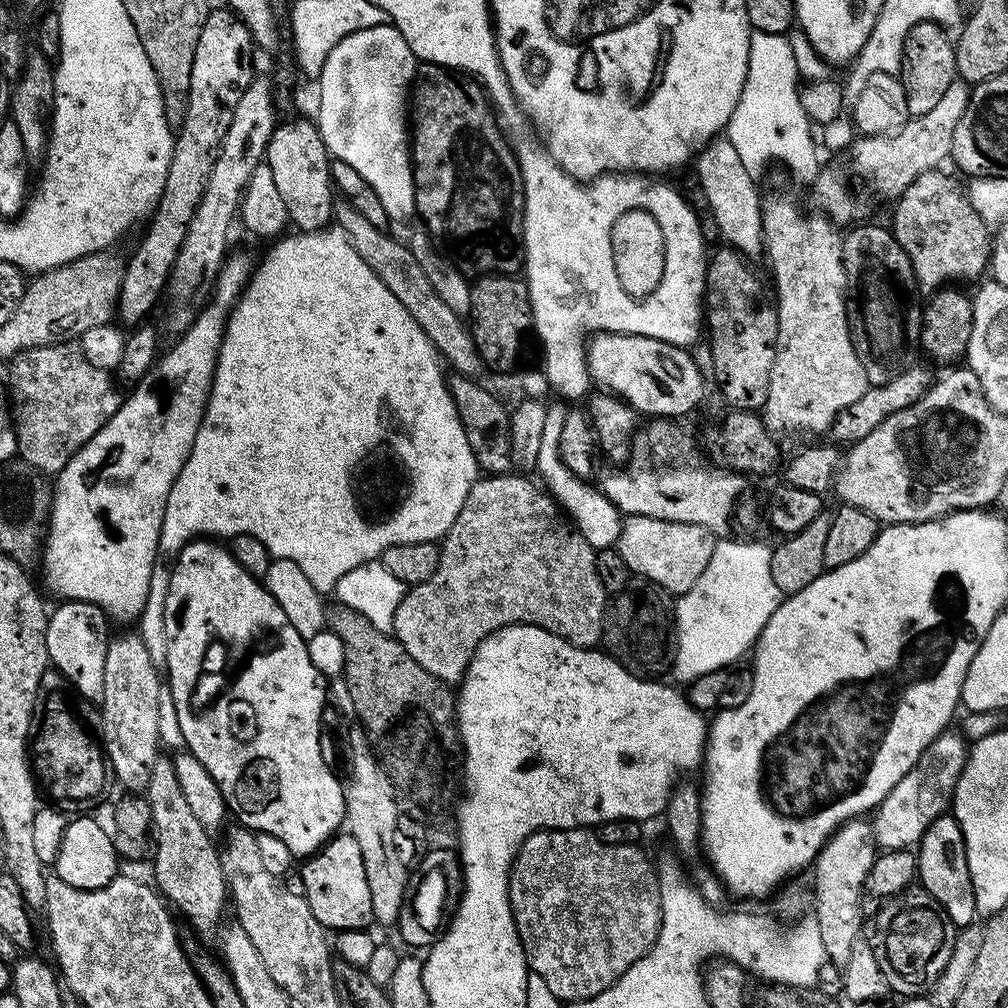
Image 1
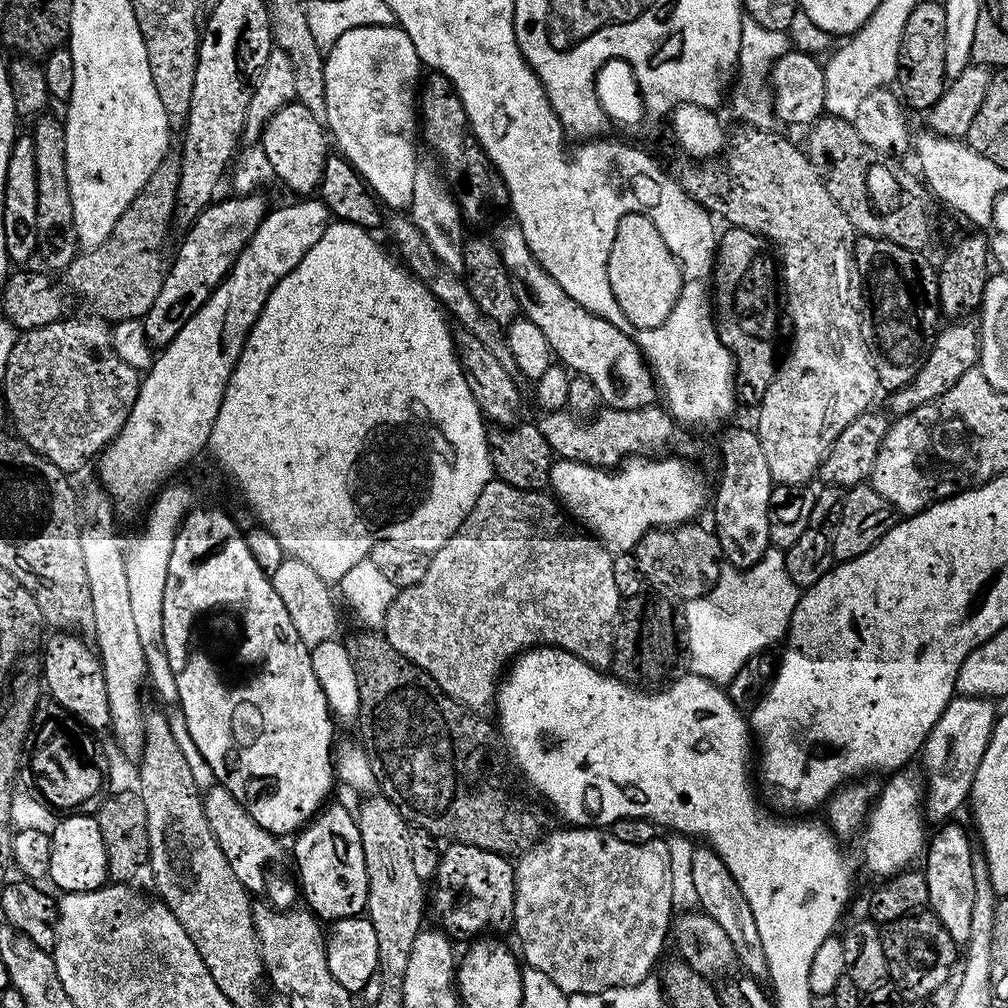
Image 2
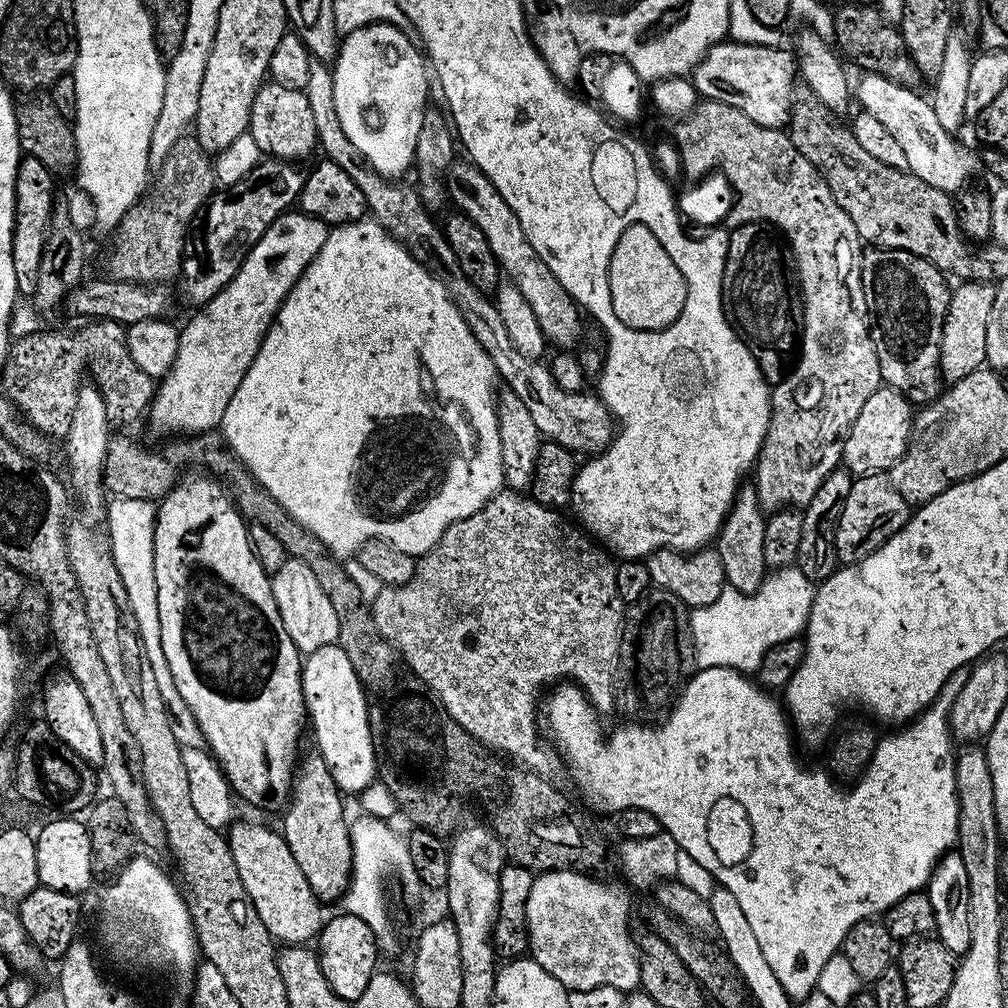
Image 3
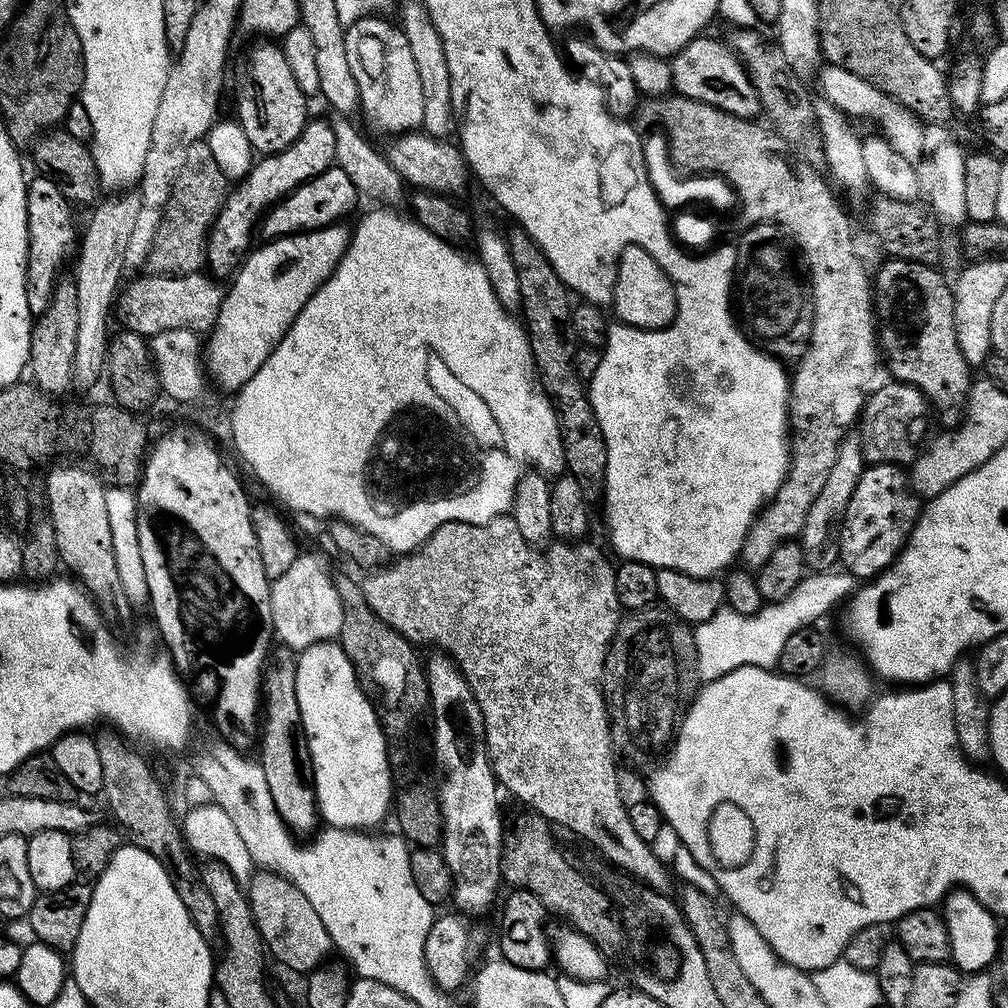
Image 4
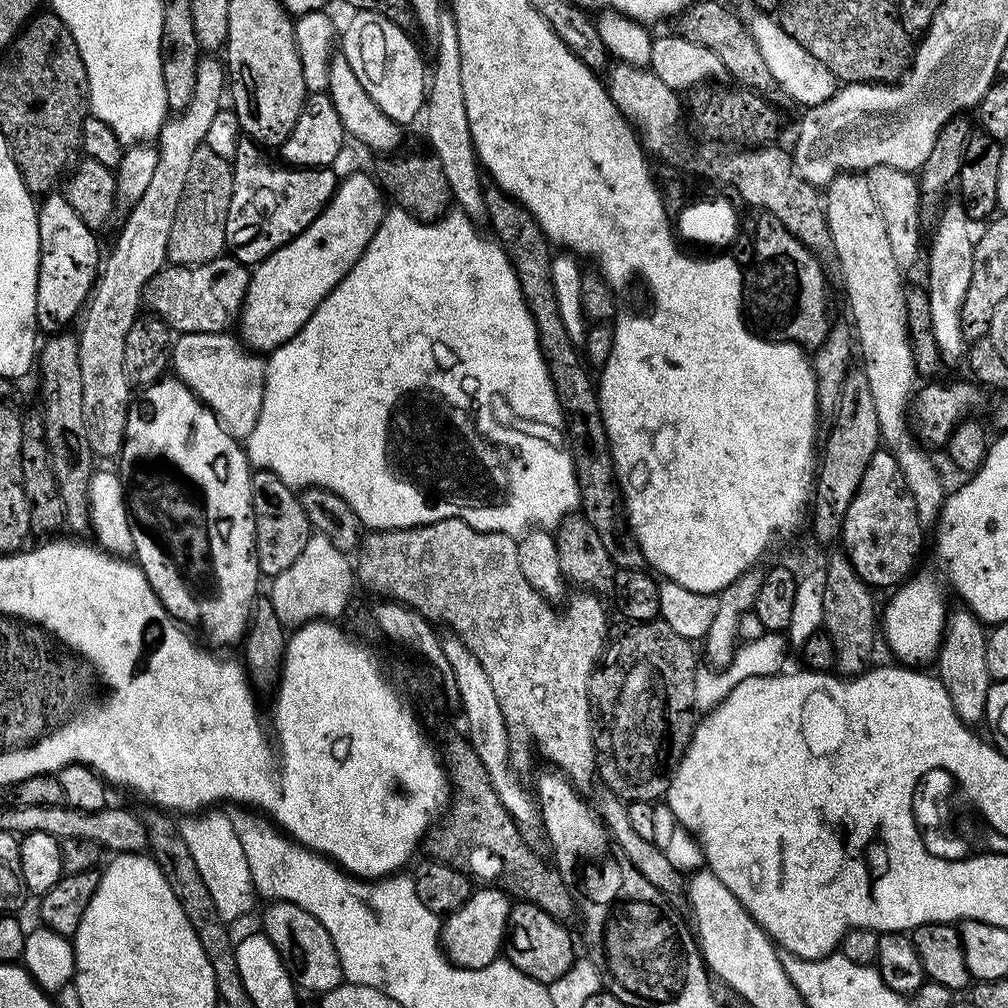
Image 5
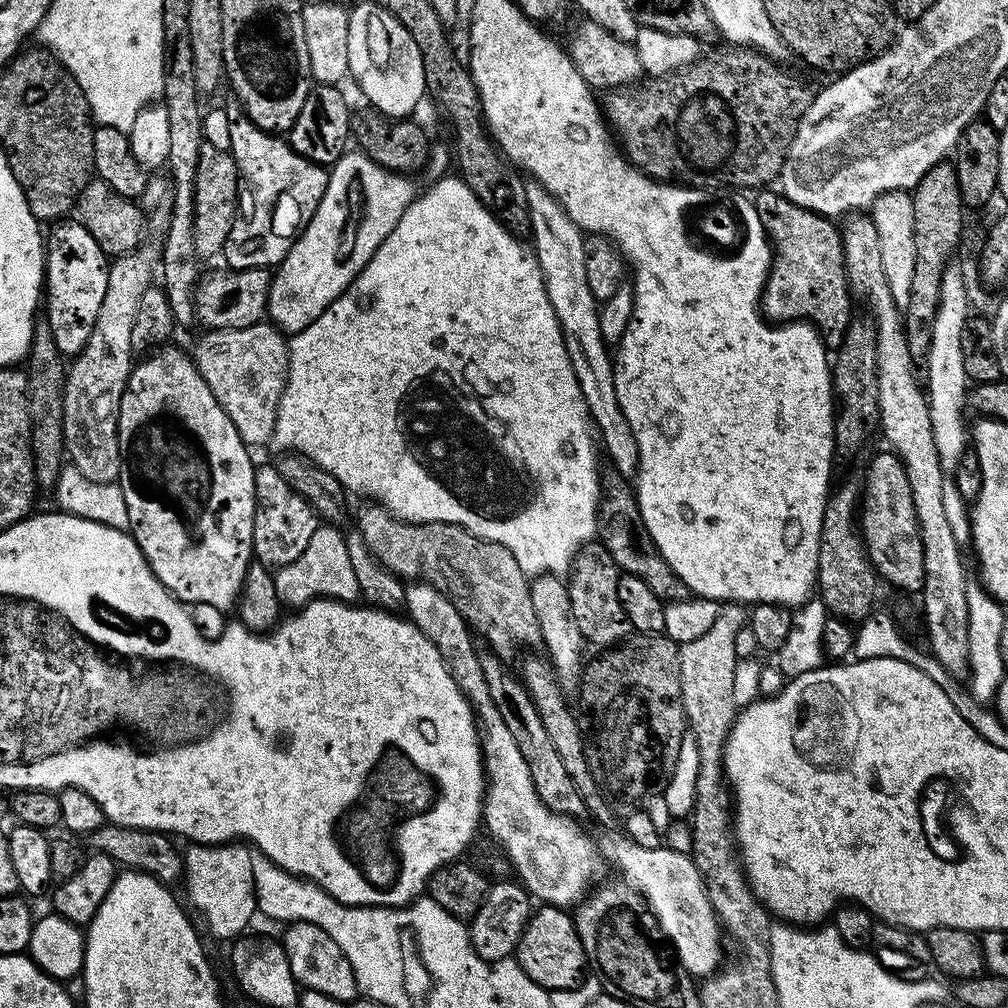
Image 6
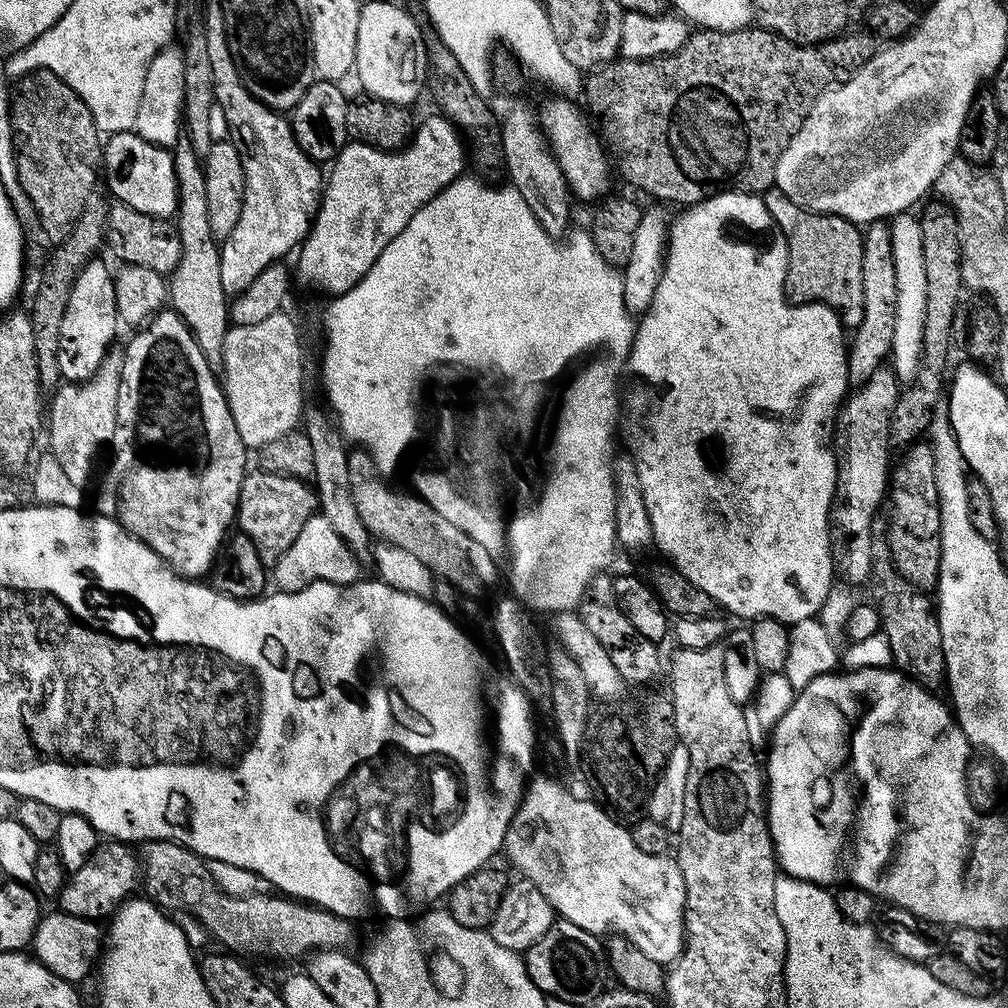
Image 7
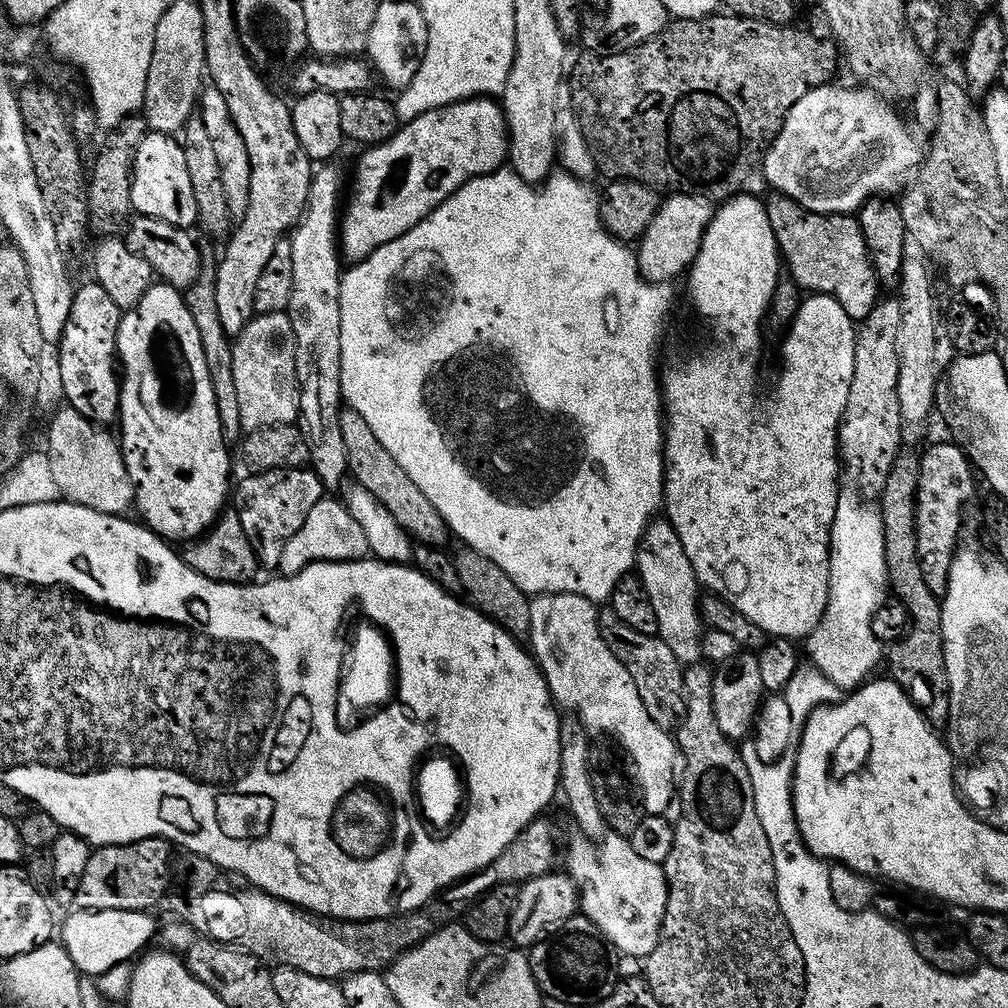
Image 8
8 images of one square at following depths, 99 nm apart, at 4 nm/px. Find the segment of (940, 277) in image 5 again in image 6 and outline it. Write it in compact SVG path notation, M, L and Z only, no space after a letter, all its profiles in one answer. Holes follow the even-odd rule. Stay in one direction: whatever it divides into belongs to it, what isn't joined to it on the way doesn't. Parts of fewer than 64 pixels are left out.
M958 262L948 264L942 274L942 287L939 295L938 314L934 318L934 338L931 339L930 354L926 371L928 371L928 384L926 380L926 395L928 397L928 409L930 410L930 422L934 430L934 446L938 446L938 458L945 474L955 473L956 467L963 461L966 449L969 447L970 436L964 433L964 420L960 414L966 410L966 389L970 381L966 374L966 366L962 362L962 330L970 319L970 298L968 296L968 284L963 268Z

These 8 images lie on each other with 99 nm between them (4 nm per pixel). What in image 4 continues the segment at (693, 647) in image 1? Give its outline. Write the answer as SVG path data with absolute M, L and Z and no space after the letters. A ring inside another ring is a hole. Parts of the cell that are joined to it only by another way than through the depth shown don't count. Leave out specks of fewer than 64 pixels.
M829 570L827 572L812 572L805 575L798 586L779 602L768 602L758 610L757 613L746 614L736 613L729 606L721 607L710 619L701 624L695 625L696 634L696 657L698 658L698 670L700 671L701 681L716 680L722 674L730 670L738 670L738 666L758 666L759 668L775 669L780 662L782 646L790 639L790 634L794 634L803 628L811 628L820 620L840 599L851 597L858 587L857 577L843 570Z

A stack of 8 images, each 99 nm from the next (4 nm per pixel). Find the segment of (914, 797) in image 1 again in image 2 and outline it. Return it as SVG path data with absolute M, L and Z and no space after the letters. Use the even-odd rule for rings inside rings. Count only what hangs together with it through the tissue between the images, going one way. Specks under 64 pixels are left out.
M953 695L938 722L934 722L918 756L918 760L924 763L923 783L926 785L926 816L929 821L951 821L955 817L952 815L963 804L965 807L966 801L971 797L972 783L978 774L982 754L986 754L986 746L997 719L998 708L991 699Z

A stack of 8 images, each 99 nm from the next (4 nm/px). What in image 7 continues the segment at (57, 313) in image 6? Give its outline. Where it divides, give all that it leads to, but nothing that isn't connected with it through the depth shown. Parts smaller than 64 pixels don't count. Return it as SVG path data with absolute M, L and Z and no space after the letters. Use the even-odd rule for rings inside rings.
M93 258L74 278L70 302L66 302L66 314L63 315L58 341L58 369L61 377L68 382L89 380L98 366L102 366L104 355L113 347L116 328L118 317L114 298L114 272L100 258Z

